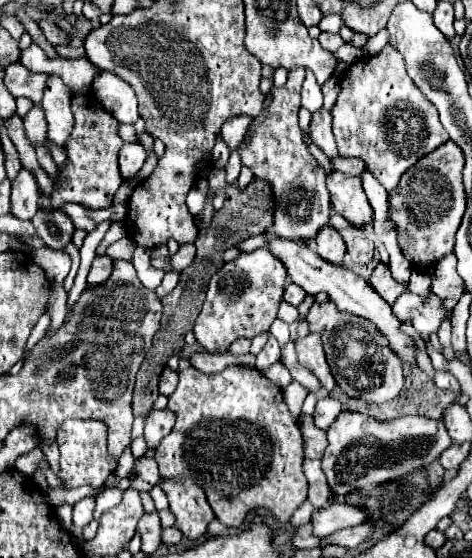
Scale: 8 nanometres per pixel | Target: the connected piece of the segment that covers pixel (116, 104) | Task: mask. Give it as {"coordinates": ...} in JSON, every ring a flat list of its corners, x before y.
{"coordinates":[[102,71,94,83,92,93,108,113,112,113,120,123,136,123,138,119,138,101,132,87,116,77,114,73]]}

